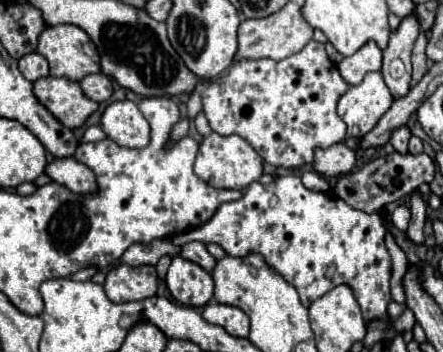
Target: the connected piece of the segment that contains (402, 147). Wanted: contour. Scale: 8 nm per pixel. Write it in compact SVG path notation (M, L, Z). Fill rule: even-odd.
M404 125L404 127L400 127L400 129L396 129L394 133L392 133L392 137L390 137L390 143L392 143L392 147L398 151L398 153L408 153L408 139L410 139L410 129Z

